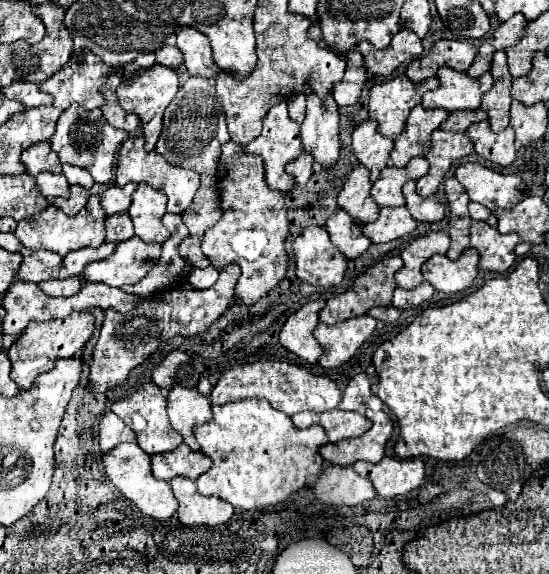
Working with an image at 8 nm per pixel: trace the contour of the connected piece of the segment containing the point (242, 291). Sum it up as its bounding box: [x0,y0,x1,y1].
[202,141,288,305]

